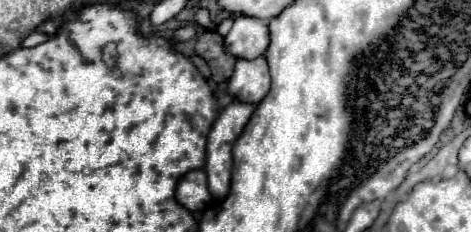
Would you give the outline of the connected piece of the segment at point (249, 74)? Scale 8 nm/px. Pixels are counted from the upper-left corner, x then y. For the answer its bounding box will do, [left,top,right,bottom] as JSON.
[226,57,270,105]

